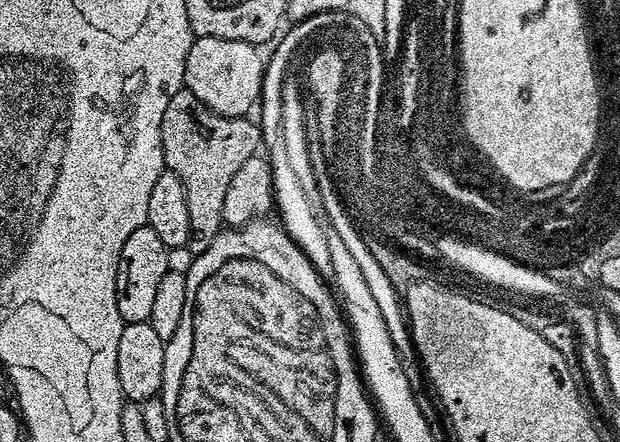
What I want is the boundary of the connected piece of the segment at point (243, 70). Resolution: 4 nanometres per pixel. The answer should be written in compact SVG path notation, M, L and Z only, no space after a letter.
M195 37L192 51L188 51L188 59L184 63L184 88L192 91L204 107L208 107L221 117L245 117L250 108L259 104L262 96L262 76L264 70L264 57L261 57L259 46L249 45L236 39L216 39L215 37Z

